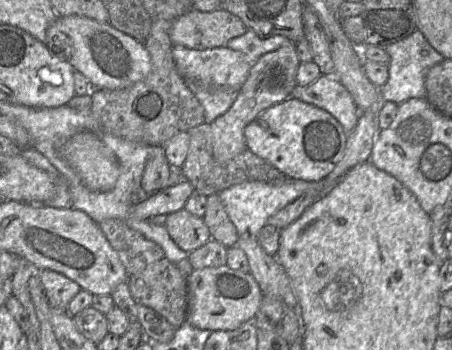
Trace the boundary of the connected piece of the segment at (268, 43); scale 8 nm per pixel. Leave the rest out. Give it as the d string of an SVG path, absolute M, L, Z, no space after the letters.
M248 29L243 35L231 39L227 47L239 51L251 63L256 63L261 56L275 51L290 40L282 35L261 38L254 30Z

